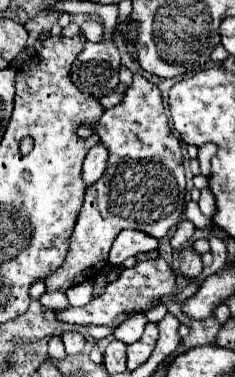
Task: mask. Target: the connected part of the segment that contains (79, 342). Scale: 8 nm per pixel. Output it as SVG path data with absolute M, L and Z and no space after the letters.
M64 333L62 343L66 347L66 355L78 355L86 347L86 341L84 341L84 337L80 333Z

